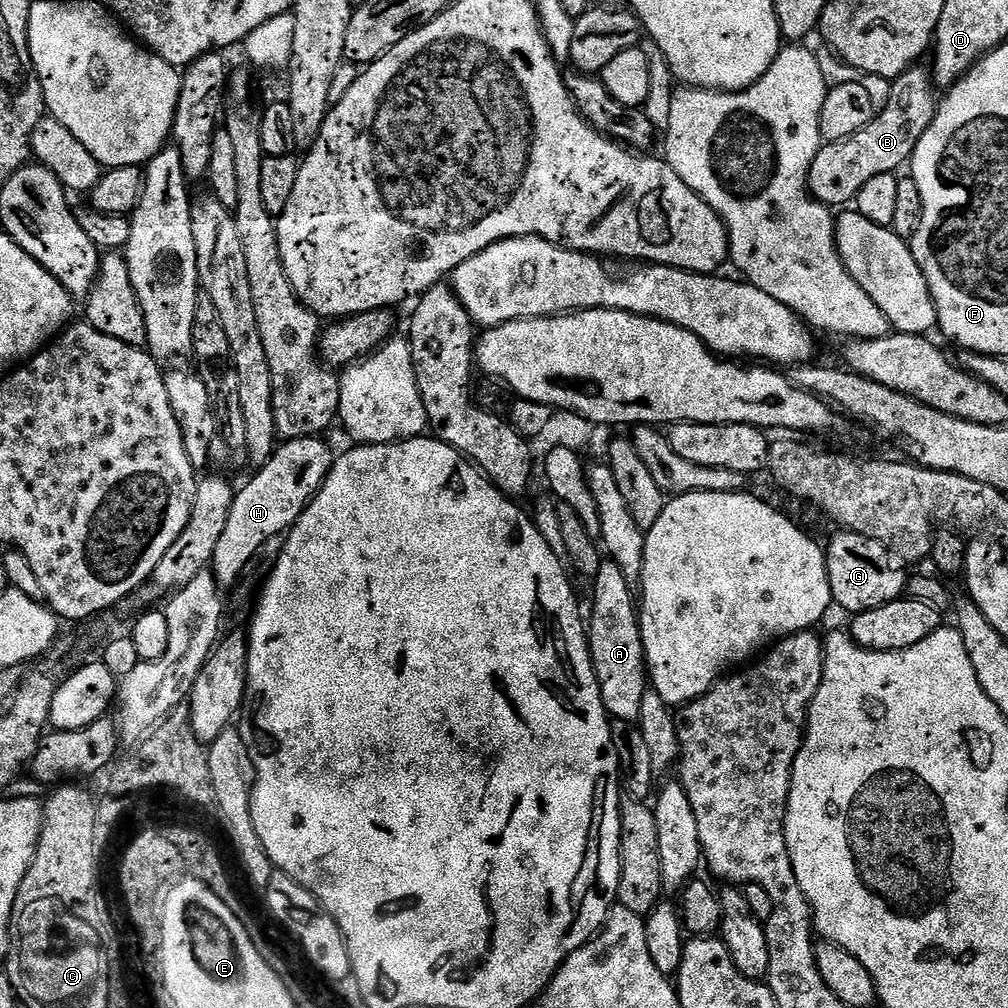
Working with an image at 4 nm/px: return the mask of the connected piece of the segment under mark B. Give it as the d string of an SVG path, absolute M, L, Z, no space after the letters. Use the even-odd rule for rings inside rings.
M910 67L892 81L890 102L849 140L821 143L808 171L808 190L813 200L833 210L843 209L855 201L866 182L878 178L878 174L899 173L899 168L911 161L922 134L934 122L938 107L932 73L927 67L920 67Z

